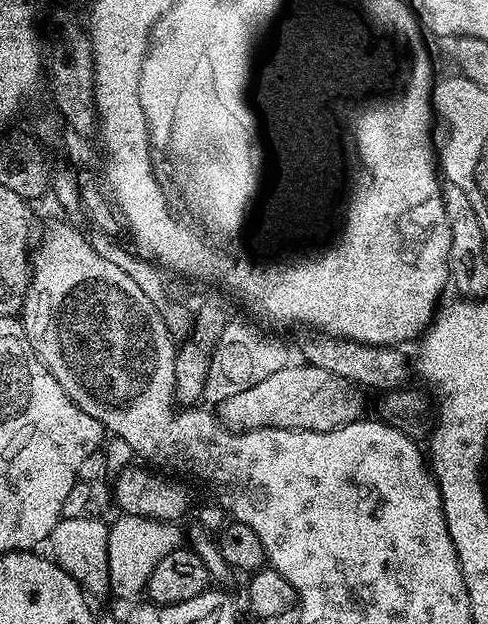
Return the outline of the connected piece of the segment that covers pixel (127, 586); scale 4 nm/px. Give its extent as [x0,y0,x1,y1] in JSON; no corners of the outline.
[108,515,184,597]

